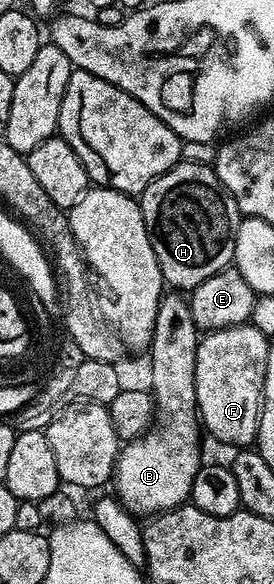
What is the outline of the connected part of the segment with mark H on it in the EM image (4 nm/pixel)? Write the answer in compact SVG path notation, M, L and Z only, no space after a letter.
M179 161L177 166L173 166L168 172L161 174L156 180L152 180L152 184L148 184L148 188L142 191L140 195L140 205L142 207L142 215L144 216L144 224L146 231L150 237L152 248L156 252L156 260L160 264L160 272L162 273L163 283L167 287L173 288L178 292L189 292L194 287L199 286L204 280L208 280L208 276L212 276L216 272L227 269L234 261L234 245L236 244L236 228L240 221L238 213L238 205L236 200L232 200L232 196L223 188L218 179L218 174L214 170L213 165L204 163Z

